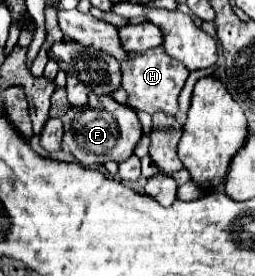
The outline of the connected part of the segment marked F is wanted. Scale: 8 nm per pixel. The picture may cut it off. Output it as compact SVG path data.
M92 96L84 108L70 108L64 116L64 146L84 166L106 164L108 160L124 162L134 154L134 148L142 140L144 132L136 112L124 104L118 104L112 96Z

